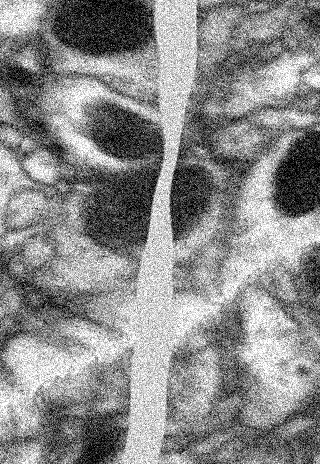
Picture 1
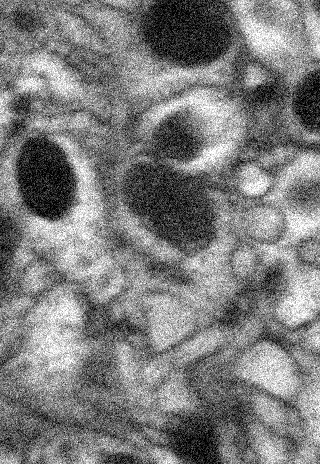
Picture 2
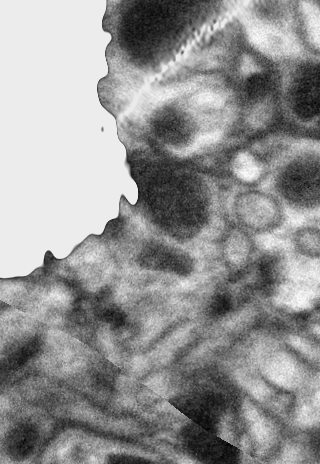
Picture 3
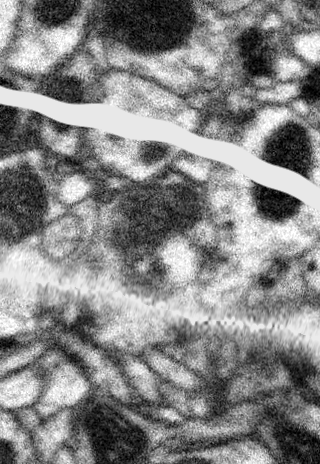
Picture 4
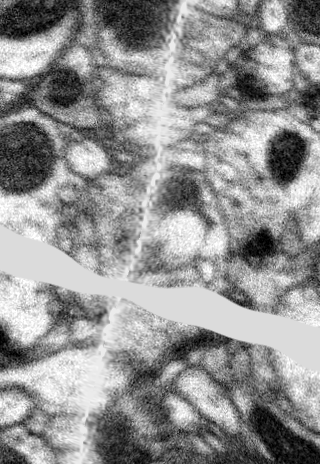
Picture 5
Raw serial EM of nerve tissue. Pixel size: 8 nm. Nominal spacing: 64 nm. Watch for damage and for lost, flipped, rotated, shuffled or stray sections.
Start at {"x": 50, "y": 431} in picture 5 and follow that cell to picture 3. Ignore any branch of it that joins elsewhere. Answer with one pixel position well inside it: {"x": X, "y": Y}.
{"x": 265, "y": 431}

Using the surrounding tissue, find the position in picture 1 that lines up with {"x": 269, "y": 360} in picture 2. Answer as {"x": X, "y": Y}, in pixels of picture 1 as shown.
{"x": 28, "y": 356}

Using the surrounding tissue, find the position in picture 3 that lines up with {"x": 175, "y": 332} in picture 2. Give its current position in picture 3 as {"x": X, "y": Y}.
{"x": 164, "y": 320}

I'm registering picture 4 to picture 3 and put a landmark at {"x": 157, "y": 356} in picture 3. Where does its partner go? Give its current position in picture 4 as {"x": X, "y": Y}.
{"x": 142, "y": 376}

